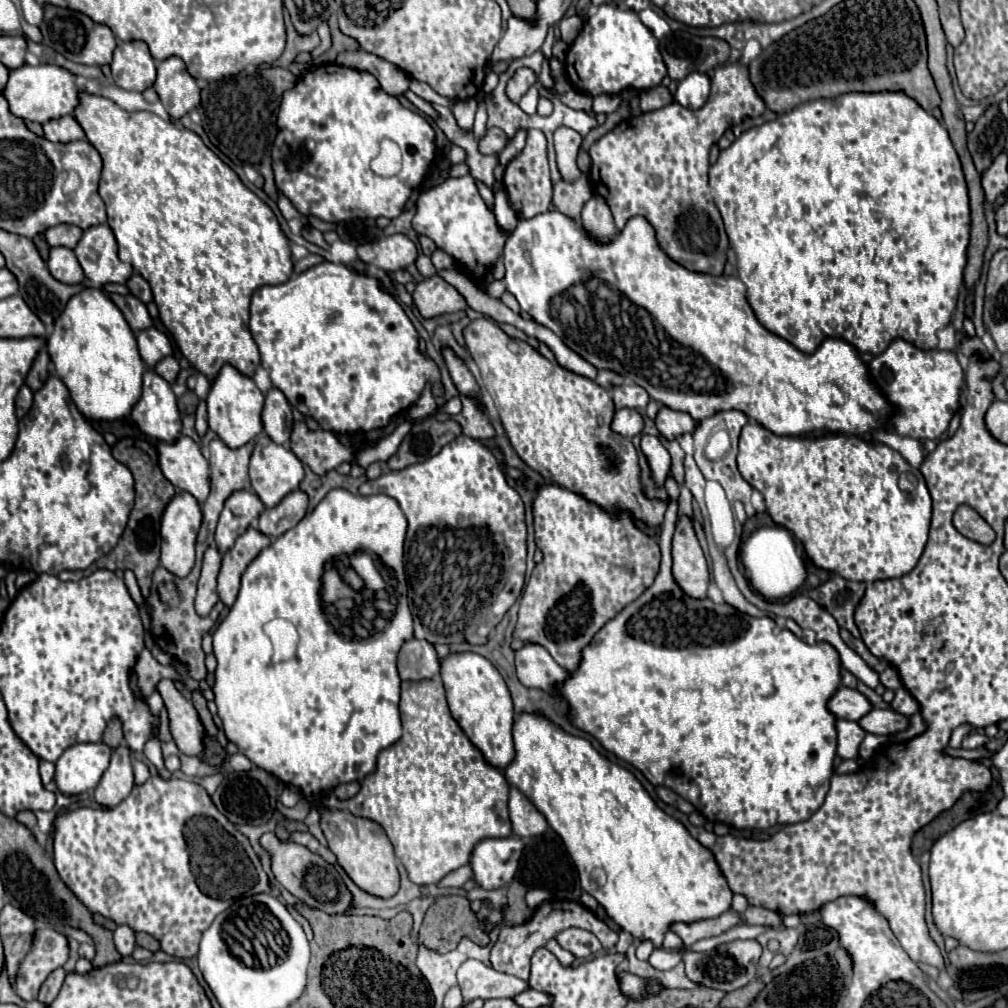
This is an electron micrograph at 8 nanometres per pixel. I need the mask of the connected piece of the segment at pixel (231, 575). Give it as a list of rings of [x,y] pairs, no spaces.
[[[249,527],[241,537],[237,537],[235,545],[223,553],[221,571],[219,571],[219,599],[231,607],[235,603],[235,597],[239,593],[239,581],[245,571],[245,567],[257,557],[257,553],[267,547],[271,539],[263,535],[259,529]]]

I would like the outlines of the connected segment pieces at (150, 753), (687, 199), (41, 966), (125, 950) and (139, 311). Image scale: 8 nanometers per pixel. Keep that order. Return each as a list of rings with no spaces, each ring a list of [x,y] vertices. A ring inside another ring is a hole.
[[[153,725],[153,729],[151,729],[151,737],[149,737],[149,741],[145,743],[145,749],[143,749],[143,753],[145,753],[145,757],[153,763],[153,765],[157,765],[157,769],[159,769],[159,775],[163,777],[163,779],[169,779],[171,777],[171,773],[165,769],[165,765],[163,765],[163,755],[161,755],[161,743],[159,743],[159,739],[157,739],[157,725]]]
[[[745,65],[717,67],[711,95],[701,109],[691,111],[679,103],[669,103],[657,111],[629,117],[603,135],[589,151],[593,159],[591,187],[607,199],[619,231],[629,217],[645,215],[655,227],[659,245],[673,261],[689,271],[721,275],[729,241],[707,183],[709,149],[727,129],[741,125],[745,117],[759,117],[763,111],[765,103],[755,93]]]
[[[37,929],[35,943],[31,951],[21,961],[15,989],[21,999],[31,1001],[37,997],[37,991],[45,977],[61,967],[67,961],[69,945],[67,939],[53,929]]]
[[[121,925],[113,931],[113,939],[115,939],[115,947],[117,951],[123,955],[123,957],[129,957],[133,947],[135,947],[135,933],[127,927],[127,925]]]
[[[113,293],[111,299],[113,299],[113,303],[121,309],[121,313],[125,315],[125,319],[127,319],[129,327],[133,329],[133,333],[139,333],[139,331],[143,331],[143,329],[147,329],[147,327],[153,325],[153,323],[151,323],[151,317],[149,317],[149,313],[147,313],[145,303],[139,301],[137,297]]]

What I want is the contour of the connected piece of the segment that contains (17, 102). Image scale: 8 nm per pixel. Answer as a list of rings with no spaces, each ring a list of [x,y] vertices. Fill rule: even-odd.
[[[23,65],[21,69],[13,69],[3,89],[3,97],[9,103],[9,111],[23,121],[35,123],[45,123],[73,113],[73,109],[77,107],[77,93],[79,89],[73,83],[73,75],[57,65]]]

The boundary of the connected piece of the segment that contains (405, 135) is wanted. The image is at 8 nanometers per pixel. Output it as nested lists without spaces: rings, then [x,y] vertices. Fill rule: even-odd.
[[[335,63],[327,67],[321,65],[305,73],[293,89],[283,93],[277,113],[277,127],[279,131],[271,149],[275,185],[301,215],[313,215],[321,221],[341,223],[355,217],[399,217],[405,209],[411,189],[421,185],[429,165],[435,159],[435,133],[421,115],[409,111],[395,97],[387,95],[371,73],[341,67]],[[383,137],[395,141],[401,153],[405,153],[403,171],[391,179],[381,179],[369,169],[369,161],[378,156]]]

